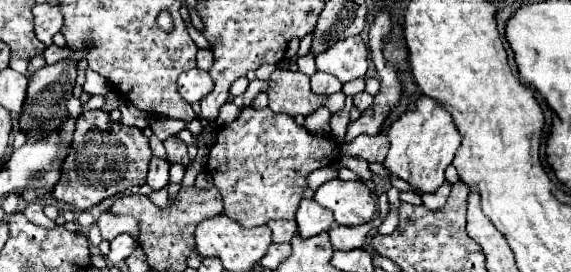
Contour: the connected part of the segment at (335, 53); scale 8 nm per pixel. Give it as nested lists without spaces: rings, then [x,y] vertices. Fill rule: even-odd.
[[[350,36],[336,42],[326,52],[316,56],[316,68],[336,76],[340,82],[364,78],[368,70],[368,48],[360,36]]]

